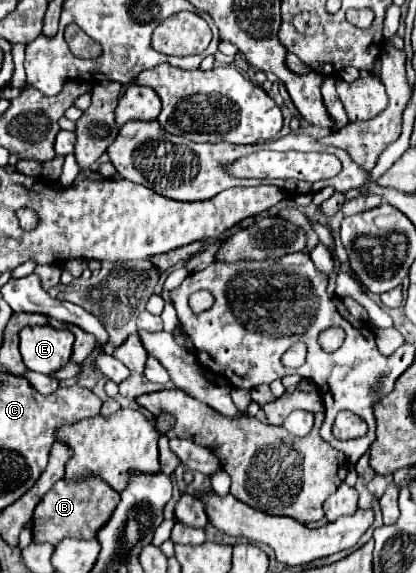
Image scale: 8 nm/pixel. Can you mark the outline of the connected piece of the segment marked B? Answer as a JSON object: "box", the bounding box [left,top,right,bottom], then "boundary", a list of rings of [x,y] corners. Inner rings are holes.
{"box":[32,479,118,545],"boundary":[[[84,479],[82,483],[76,481],[58,481],[38,503],[34,509],[34,527],[32,527],[32,539],[36,543],[52,543],[58,545],[62,539],[94,539],[96,533],[106,525],[106,519],[114,513],[114,507],[118,505],[118,493],[106,485],[102,479]]]}

